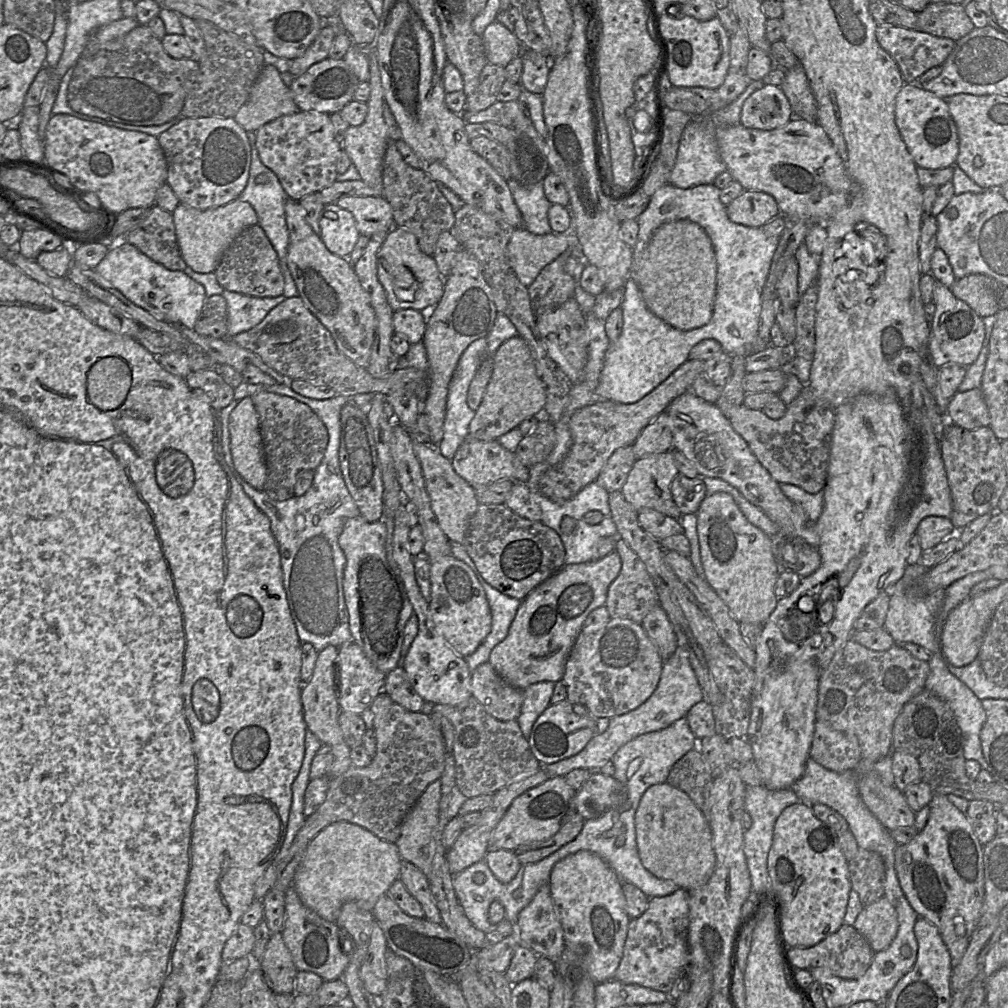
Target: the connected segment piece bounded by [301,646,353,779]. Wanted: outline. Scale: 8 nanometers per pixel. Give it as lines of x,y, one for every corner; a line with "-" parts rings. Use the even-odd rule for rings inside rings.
327,646
318,653
312,677
303,685
301,693
304,721
308,730
332,750
333,764
327,775
330,779
344,774
353,765
350,757
351,748
346,744
339,725
339,714
342,710
338,703
334,674
338,654
339,648
335,646

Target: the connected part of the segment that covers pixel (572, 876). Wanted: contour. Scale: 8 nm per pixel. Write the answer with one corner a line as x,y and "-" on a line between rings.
587,850
566,856
553,866
550,873
550,896
563,929
565,945
581,945
584,948
584,968
595,983
613,979
623,953
630,918
626,912
622,883
602,858

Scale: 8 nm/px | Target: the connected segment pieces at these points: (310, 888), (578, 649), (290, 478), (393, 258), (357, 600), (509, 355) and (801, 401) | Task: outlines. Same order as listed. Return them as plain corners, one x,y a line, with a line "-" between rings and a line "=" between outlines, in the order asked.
336,822
309,843
293,886
306,907
324,920
336,923
342,905
348,901
356,901
372,911
378,899
399,879
401,862
395,843
386,842
359,825
=
611,618
595,632
581,631
565,664
562,677
566,700
581,704
595,718
612,718
643,704
655,691
663,660
642,625
624,618
=
260,390
252,400
259,417
267,477
264,491
273,500
292,498
301,470
313,470
321,464
329,441
328,430
319,416
305,403
289,396
=
393,227
377,254
378,279
393,311
415,309
429,312
444,295
445,280
433,256
423,253
416,236
406,228
=
361,516
347,520
338,539
346,558
343,588
352,641
362,648
367,658
385,675
399,666
404,630
414,614
398,567
394,570
390,565
390,550
386,547
386,539
387,527
384,521
367,522
=
520,335
503,342
492,357
491,378
469,425
468,435
481,441
497,440
525,418
542,415
546,398
545,387
537,376
530,348
=
805,384
780,419
771,419
762,410
742,404
730,410
728,420
776,482
796,485
807,493
816,494
824,489
827,480
834,411

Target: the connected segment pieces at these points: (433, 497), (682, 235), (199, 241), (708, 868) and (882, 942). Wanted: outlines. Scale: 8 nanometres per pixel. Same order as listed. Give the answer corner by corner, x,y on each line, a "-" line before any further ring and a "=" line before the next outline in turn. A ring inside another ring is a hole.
413,440
413,449
421,464
431,508
440,528
450,542
464,544
470,521
480,504
474,488
455,472
451,460
441,454
437,445
=
676,220
663,224
653,233
652,238
650,239
647,247
644,249
643,252
641,252
641,258
638,261
638,264
634,263
632,257
631,278
633,278
636,281
646,306
657,317
659,317
666,323
680,330
691,330
694,328
698,328
706,325
710,321
713,314
714,302
716,296
716,277
717,277
717,261
711,239
701,226
690,220
=
239,198
215,208
198,210
179,203
172,212
178,246
187,266
197,273
212,273
234,239
247,227
258,224
252,205
=
666,782
650,786
644,792
644,794
640,799
640,802
634,817
634,824
635,824
636,844
637,844
639,858
641,860
642,865
651,874
663,880
670,880
674,882
678,887
685,889
687,891
693,891
693,890
699,889
708,882
715,867
715,852
712,846
712,833
707,819
705,818
701,810
696,806
696,804
686,793
671,786
=
883,896
862,909
853,927
864,936
875,953
885,950
898,931
897,912

